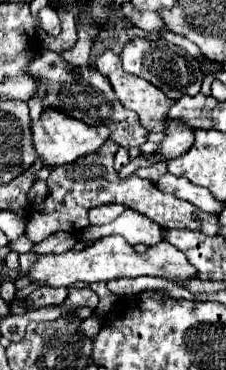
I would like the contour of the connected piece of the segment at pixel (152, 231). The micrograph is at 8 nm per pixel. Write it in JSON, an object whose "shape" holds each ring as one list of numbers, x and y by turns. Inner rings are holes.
{"shape":[[126,209,118,219,112,223,106,223,102,227,86,227,84,229,84,239,98,241,106,235,120,235,124,237,130,245,144,243,144,245,156,245,164,239,164,229,150,221,146,215,140,215,132,209]]}

